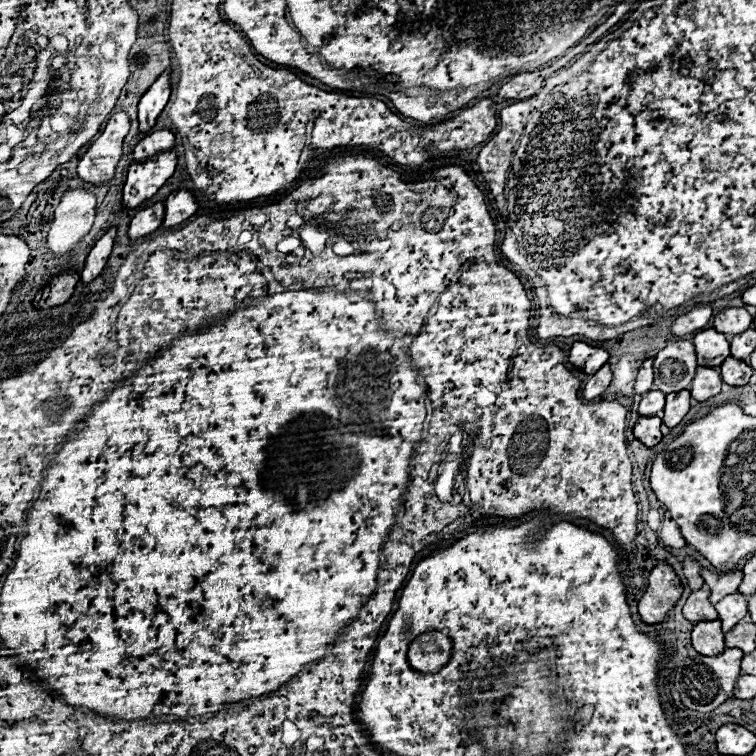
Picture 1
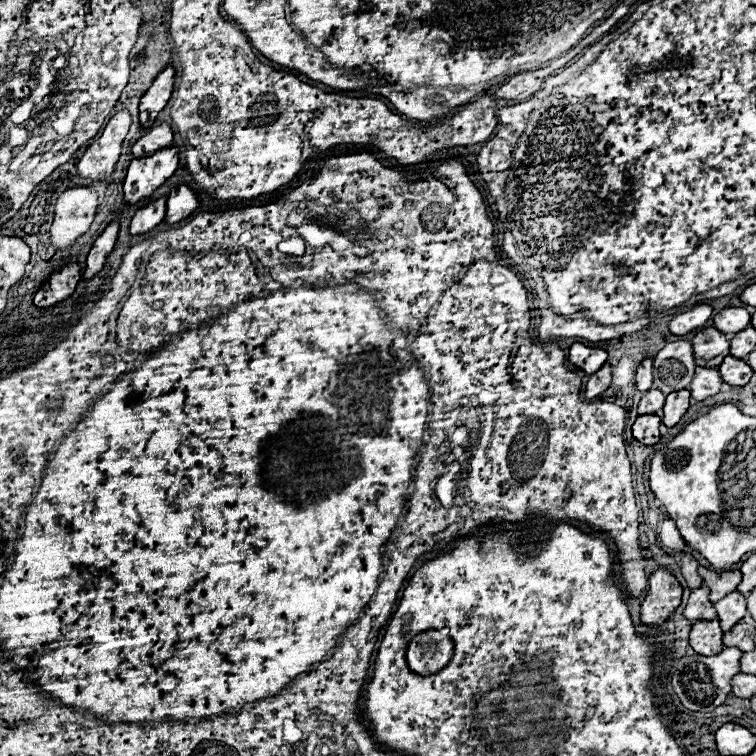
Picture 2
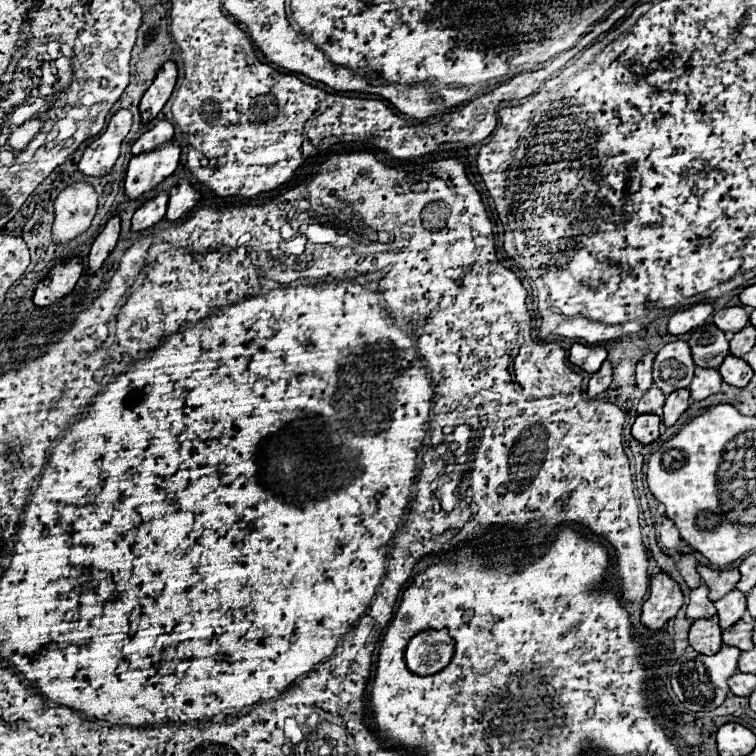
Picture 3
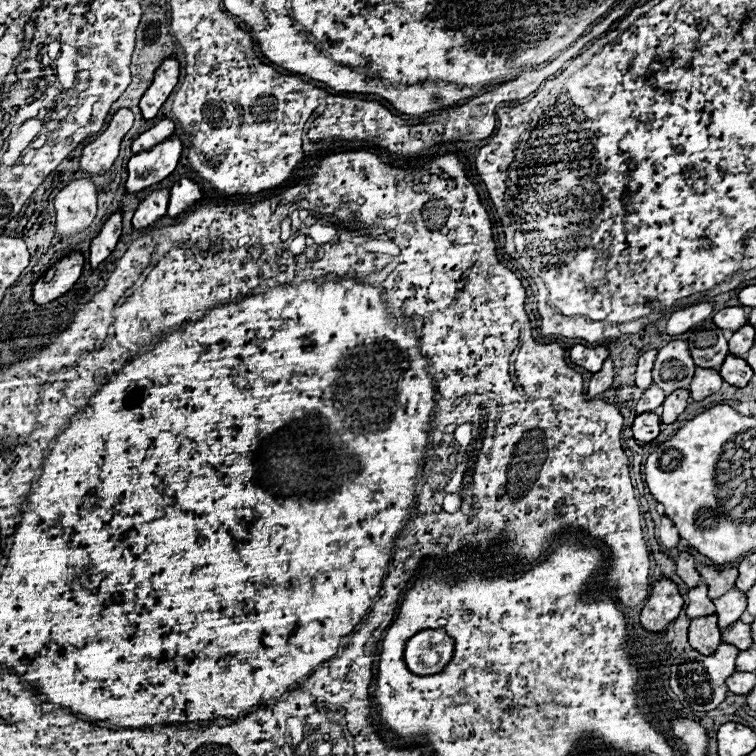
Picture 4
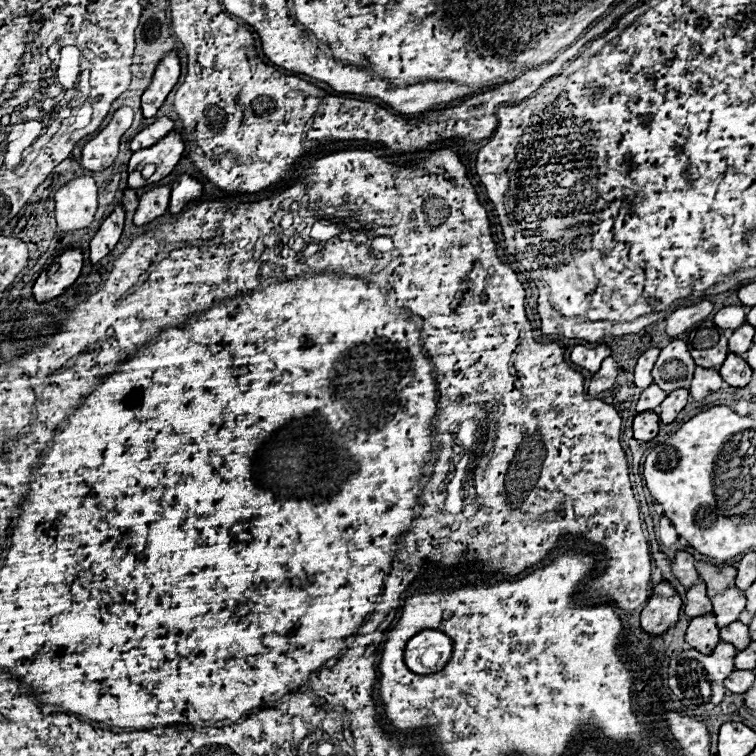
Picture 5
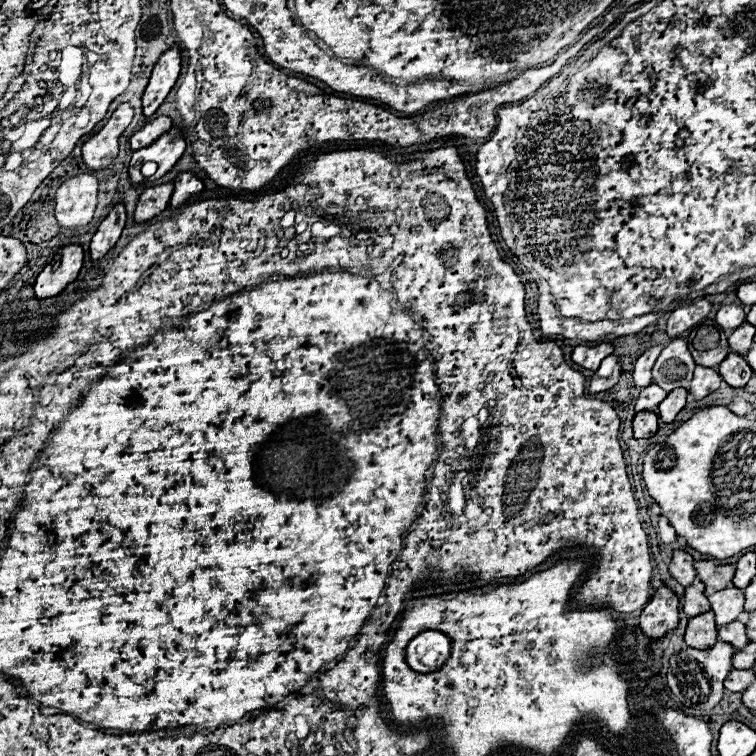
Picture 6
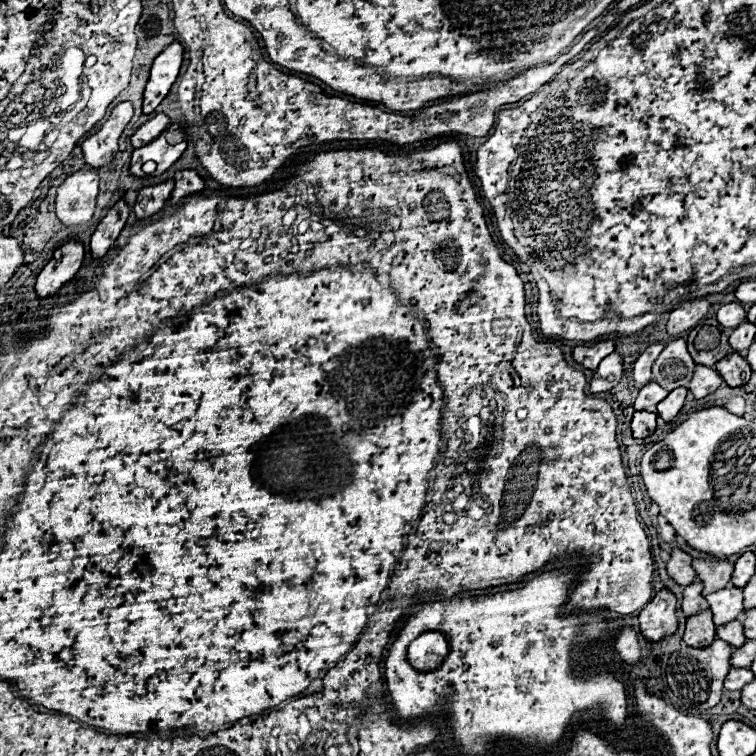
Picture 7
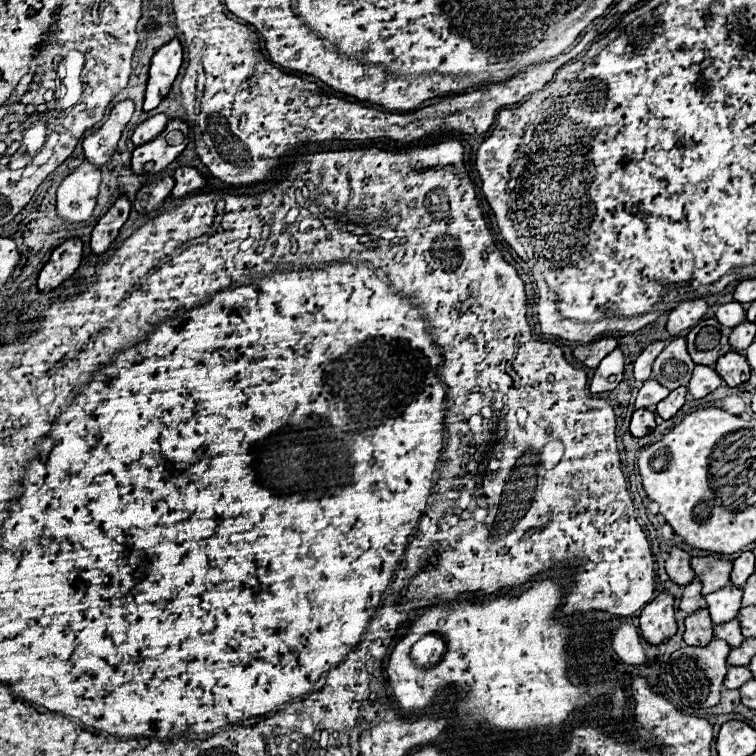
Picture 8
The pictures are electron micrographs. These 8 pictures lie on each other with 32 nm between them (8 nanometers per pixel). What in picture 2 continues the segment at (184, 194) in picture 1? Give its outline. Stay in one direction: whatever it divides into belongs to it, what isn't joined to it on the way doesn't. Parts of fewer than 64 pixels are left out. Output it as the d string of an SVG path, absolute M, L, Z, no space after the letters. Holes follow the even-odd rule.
M186 184L174 188L168 194L168 210L166 210L166 222L168 224L176 224L184 218L188 218L194 210L198 208L198 198L196 192L192 188L188 188Z

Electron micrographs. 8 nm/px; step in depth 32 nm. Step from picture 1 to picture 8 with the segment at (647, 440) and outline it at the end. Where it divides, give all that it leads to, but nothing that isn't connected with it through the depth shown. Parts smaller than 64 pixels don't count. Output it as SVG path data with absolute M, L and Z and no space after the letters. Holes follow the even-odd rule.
M640 408L640 410L634 410L632 414L632 420L630 420L630 432L634 438L642 438L646 434L650 434L652 430L656 428L656 414L646 410L646 408Z

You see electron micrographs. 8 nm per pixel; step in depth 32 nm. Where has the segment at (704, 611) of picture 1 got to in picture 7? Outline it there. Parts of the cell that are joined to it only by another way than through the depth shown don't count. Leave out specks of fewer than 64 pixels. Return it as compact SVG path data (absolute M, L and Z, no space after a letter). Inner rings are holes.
M698 578L684 588L684 598L682 598L682 606L680 608L688 616L698 614L700 610L708 610L708 602L702 596L702 582Z

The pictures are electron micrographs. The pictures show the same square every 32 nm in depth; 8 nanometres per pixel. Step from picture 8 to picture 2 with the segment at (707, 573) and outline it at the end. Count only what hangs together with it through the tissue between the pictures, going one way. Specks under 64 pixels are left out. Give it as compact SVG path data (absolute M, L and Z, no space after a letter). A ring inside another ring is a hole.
M700 566L698 572L704 578L704 584L710 588L710 600L712 602L718 602L720 598L724 598L726 594L736 590L736 586L740 584L740 578L742 578L742 574L738 570L714 572L714 570L708 570L708 568Z

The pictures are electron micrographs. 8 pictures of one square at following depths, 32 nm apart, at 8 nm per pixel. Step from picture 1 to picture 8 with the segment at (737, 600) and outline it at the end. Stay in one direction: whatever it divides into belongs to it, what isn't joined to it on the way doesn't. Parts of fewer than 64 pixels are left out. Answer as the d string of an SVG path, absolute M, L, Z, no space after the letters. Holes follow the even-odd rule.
M732 582L708 596L704 596L708 602L710 618L714 624L722 624L728 620L734 620L738 610L740 610L740 600L742 600L742 590L734 586Z

